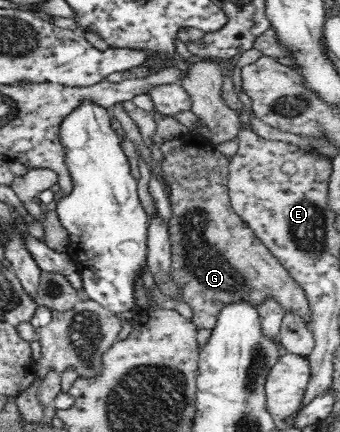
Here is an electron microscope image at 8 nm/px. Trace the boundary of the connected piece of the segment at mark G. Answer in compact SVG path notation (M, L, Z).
M192 134L165 140L160 151L165 156L162 163L165 188L169 194L172 212L168 219L170 265L168 276L174 284L177 299L187 303L193 313L193 324L198 329L213 328L219 310L229 302L253 302L259 306L265 297L275 297L286 312L295 312L309 323L309 305L301 285L289 274L289 271L271 253L271 250L254 234L250 226L234 212L229 195L229 176L232 156L226 156L217 150L211 140L203 135Z

